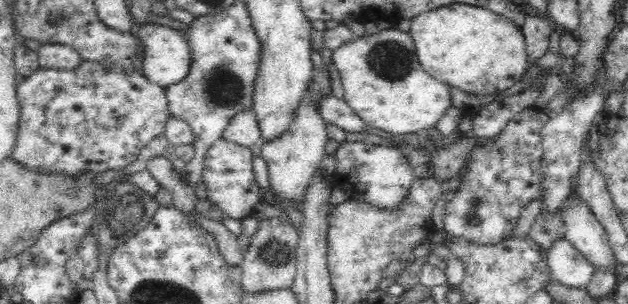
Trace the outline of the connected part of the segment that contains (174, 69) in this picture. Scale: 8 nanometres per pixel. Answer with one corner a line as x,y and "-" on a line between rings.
156,24
138,25
134,31
144,46
141,48
144,50
141,65
143,76
147,80
165,90
174,83
182,82
187,78
191,71
191,63
194,62
194,55
191,51
190,41
187,40
185,34
183,35
171,27
161,27

